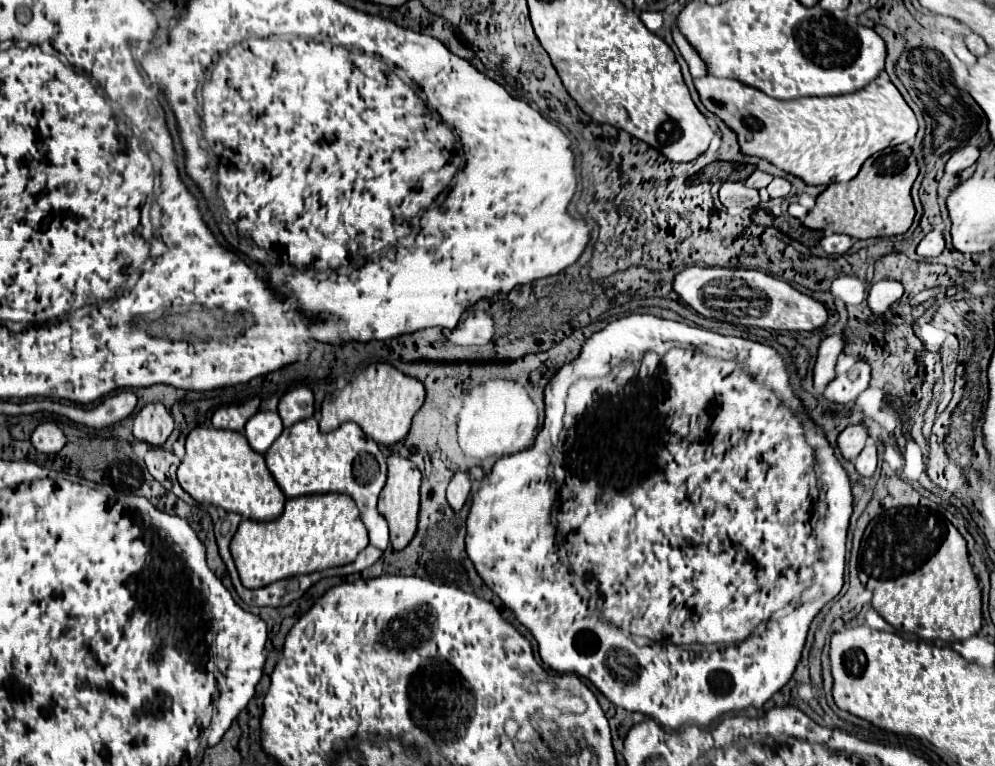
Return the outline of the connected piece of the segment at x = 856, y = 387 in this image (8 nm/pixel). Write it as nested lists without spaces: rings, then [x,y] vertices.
[[[856,361],[850,371],[838,375],[824,391],[824,397],[832,403],[850,403],[870,385],[870,365],[866,361]]]

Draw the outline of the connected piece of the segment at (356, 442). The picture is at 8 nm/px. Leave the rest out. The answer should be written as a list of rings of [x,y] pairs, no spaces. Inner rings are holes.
[[[314,417],[304,419],[284,429],[280,439],[272,443],[264,457],[272,477],[288,499],[330,491],[346,493],[356,501],[360,509],[360,517],[368,529],[370,543],[382,551],[388,547],[388,525],[376,509],[378,493],[386,481],[386,457],[356,423],[344,423],[330,433],[320,433],[318,421]]]

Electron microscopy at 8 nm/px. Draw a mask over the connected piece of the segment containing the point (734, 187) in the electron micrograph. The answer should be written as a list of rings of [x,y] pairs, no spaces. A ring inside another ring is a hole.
[[[726,181],[720,187],[720,201],[722,205],[744,205],[744,207],[756,207],[760,203],[760,195],[756,189],[748,189],[744,183],[732,183]]]

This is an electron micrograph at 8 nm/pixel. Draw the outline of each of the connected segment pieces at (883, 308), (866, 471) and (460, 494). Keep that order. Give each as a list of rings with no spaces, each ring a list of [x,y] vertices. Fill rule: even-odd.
[[[884,279],[884,281],[874,283],[870,289],[870,295],[868,295],[868,305],[874,311],[872,319],[880,319],[888,311],[888,307],[902,297],[902,291],[904,291],[904,287],[898,281]]]
[[[868,441],[866,447],[862,449],[862,453],[856,459],[856,471],[862,477],[872,477],[874,471],[876,471],[876,465],[878,465],[878,449],[876,449],[876,443],[874,441]]]
[[[462,471],[454,473],[450,483],[448,483],[448,491],[446,491],[446,499],[448,499],[450,507],[454,511],[460,511],[464,501],[468,499],[468,495],[470,495],[470,479],[468,479],[468,475],[462,473]]]

